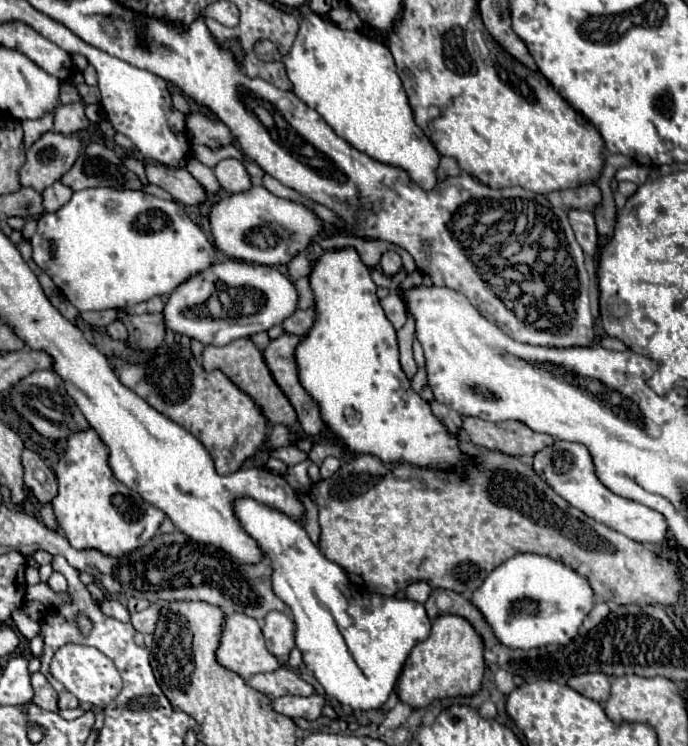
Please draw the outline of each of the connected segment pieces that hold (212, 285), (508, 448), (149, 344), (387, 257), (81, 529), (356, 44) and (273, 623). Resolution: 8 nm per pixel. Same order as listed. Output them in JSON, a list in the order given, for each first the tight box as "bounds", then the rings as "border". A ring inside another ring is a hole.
[{"bounds":[163,259,299,345],"border":[[[225,259],[189,277],[171,295],[163,309],[165,325],[203,345],[229,345],[229,341],[269,331],[289,319],[299,303],[295,283],[277,267]],[[259,323],[261,327],[245,327]]]},{"bounds":[463,417,553,457],"border":[[[477,417],[463,419],[463,433],[467,439],[479,447],[491,451],[501,451],[519,457],[533,457],[537,451],[553,443],[551,435],[535,433],[521,421],[481,421]]]},{"bounds":[123,315,163,349],"border":[[[125,315],[123,323],[129,329],[129,345],[139,349],[155,349],[163,343],[163,315]]]},{"bounds":[381,251,403,277],"border":[[[385,251],[383,253],[383,257],[381,257],[381,269],[383,269],[383,273],[387,275],[387,277],[393,277],[393,275],[397,275],[399,271],[401,271],[401,267],[403,267],[403,263],[401,263],[401,257],[395,253],[395,251]]]},{"bounds":[53,429,165,557],"border":[[[93,429],[69,437],[65,455],[55,467],[55,477],[59,493],[53,499],[53,511],[63,535],[75,549],[97,549],[107,557],[121,557],[151,541],[165,519],[161,509],[115,479],[109,467],[109,449]]]},{"bounds":[254,13,439,191],"border":[[[309,13],[301,19],[297,39],[287,55],[281,55],[269,40],[258,41],[254,51],[263,61],[283,62],[293,83],[293,93],[315,109],[349,145],[375,161],[405,169],[425,191],[436,187],[439,153],[413,121],[407,93],[397,75],[393,55],[385,45],[367,39],[359,31],[343,31],[327,17]]]},{"bounds":[263,611,295,657],"border":[[[271,611],[263,621],[263,635],[267,641],[267,649],[275,657],[285,657],[295,647],[293,641],[293,621],[283,611]]]}]

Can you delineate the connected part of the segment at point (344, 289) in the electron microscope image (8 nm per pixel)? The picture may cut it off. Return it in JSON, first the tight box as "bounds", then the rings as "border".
{"bounds":[295,251,467,471],"border":[[[325,251],[315,261],[311,287],[315,293],[317,321],[305,335],[303,343],[297,347],[295,359],[299,365],[299,381],[305,391],[319,403],[321,417],[327,427],[345,441],[347,449],[361,455],[371,453],[383,461],[405,461],[417,467],[461,471],[461,465],[465,465],[467,457],[459,451],[457,439],[447,433],[447,429],[433,417],[429,405],[417,395],[417,391],[411,389],[411,383],[399,365],[397,331],[385,317],[375,295],[377,287],[369,275],[369,269],[361,263],[357,251]]]}

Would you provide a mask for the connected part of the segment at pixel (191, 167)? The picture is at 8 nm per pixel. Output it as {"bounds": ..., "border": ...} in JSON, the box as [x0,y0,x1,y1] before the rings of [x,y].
{"bounds":[187,159,221,193],"border":[[[189,159],[187,171],[189,171],[189,173],[207,189],[207,191],[211,191],[211,193],[219,193],[219,191],[221,191],[221,185],[219,185],[215,173],[213,173],[207,165],[199,163],[197,159]]]}

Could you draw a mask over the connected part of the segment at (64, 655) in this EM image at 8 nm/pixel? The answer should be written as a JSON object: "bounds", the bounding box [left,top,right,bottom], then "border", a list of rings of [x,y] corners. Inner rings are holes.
{"bounds":[51,643,121,707],"border":[[[67,643],[63,645],[51,661],[51,673],[57,681],[61,681],[79,701],[87,701],[99,707],[105,707],[109,701],[117,697],[121,691],[121,675],[117,673],[117,667],[109,657],[105,657],[99,649],[77,645],[77,643]]]}

